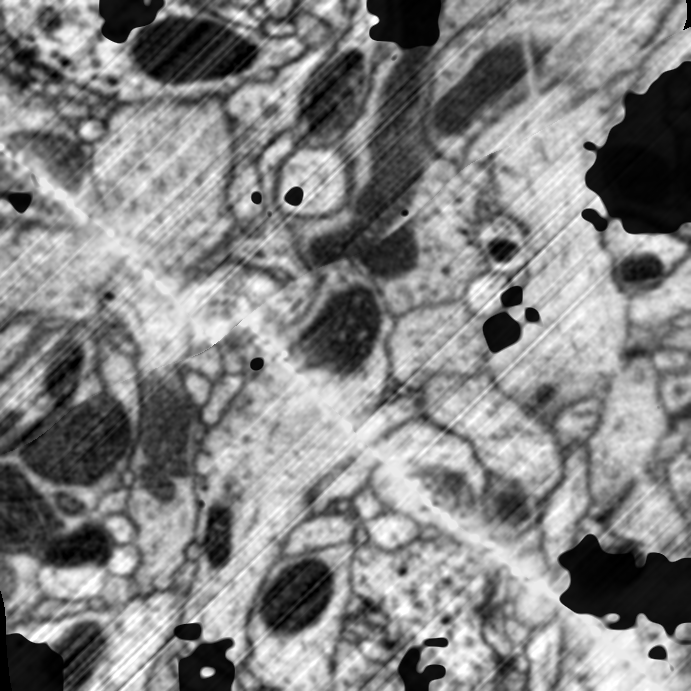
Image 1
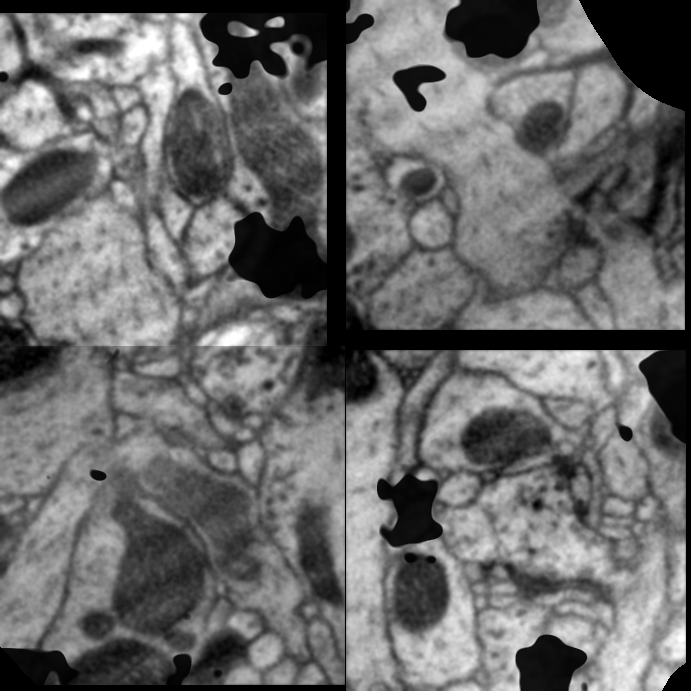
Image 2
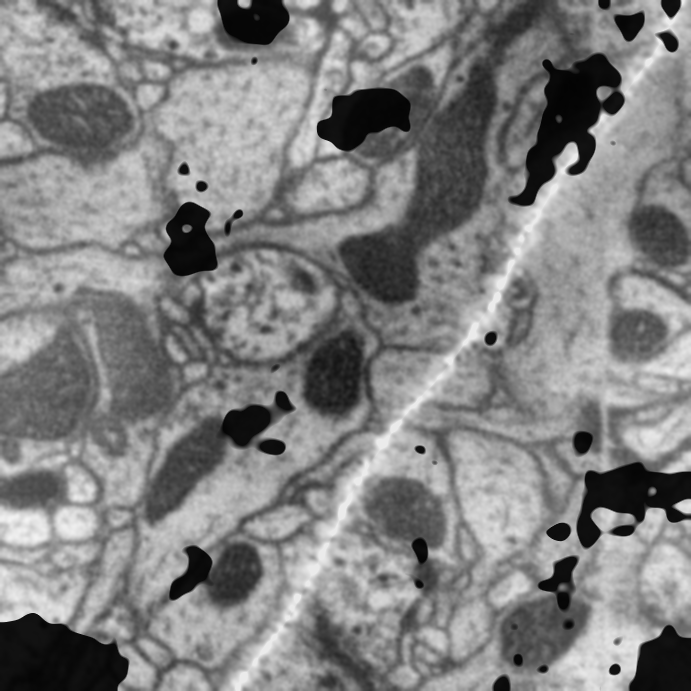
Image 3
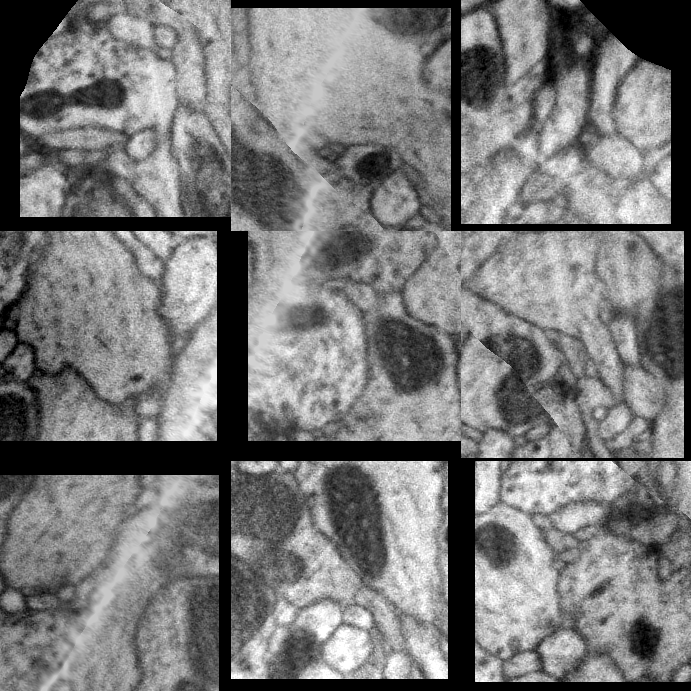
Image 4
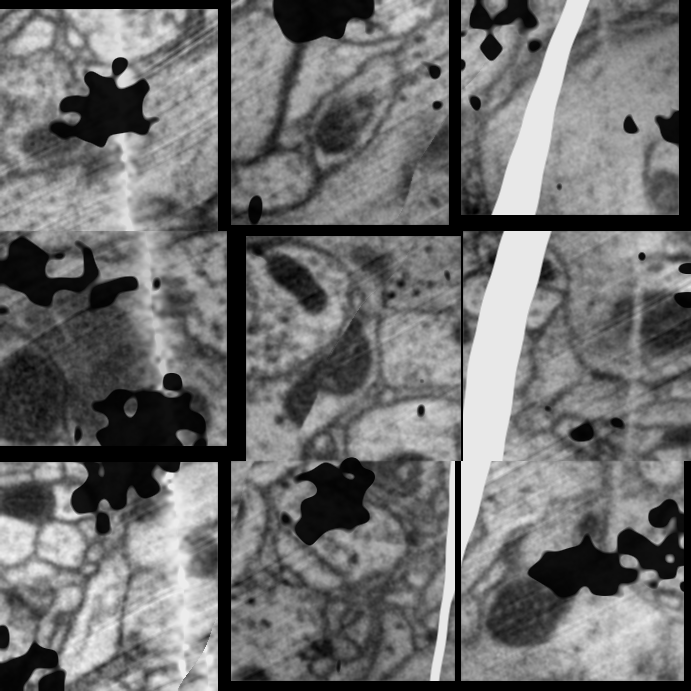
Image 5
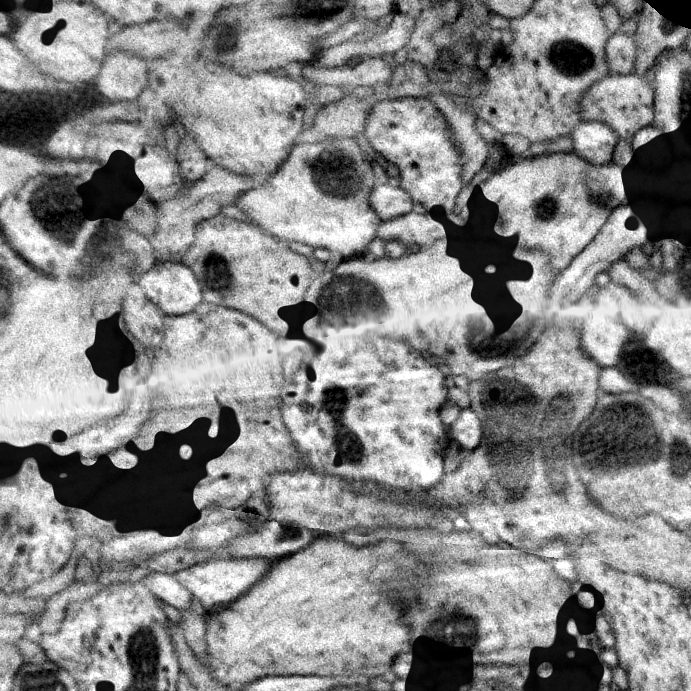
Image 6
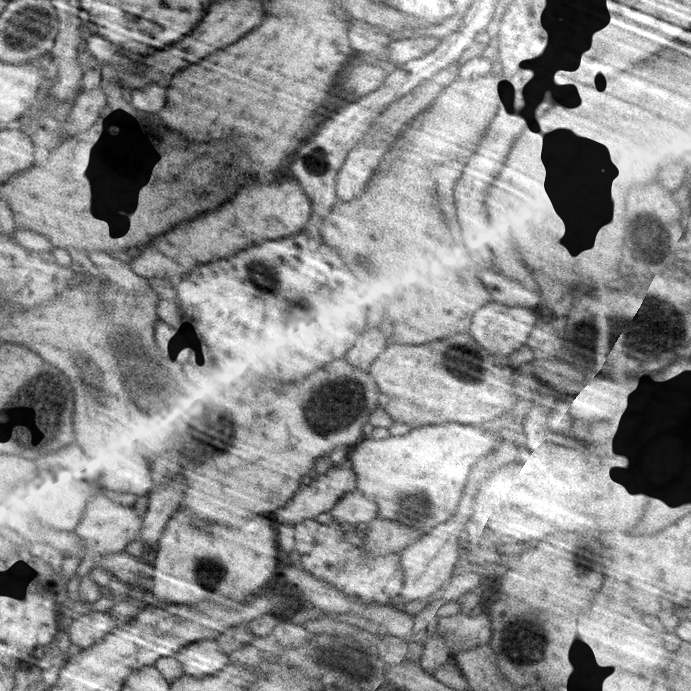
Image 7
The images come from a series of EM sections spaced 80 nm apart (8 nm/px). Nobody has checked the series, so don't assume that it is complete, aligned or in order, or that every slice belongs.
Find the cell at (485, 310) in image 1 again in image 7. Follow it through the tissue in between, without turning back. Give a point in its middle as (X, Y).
(501, 330)

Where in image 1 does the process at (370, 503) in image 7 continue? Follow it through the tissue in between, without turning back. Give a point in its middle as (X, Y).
(391, 531)

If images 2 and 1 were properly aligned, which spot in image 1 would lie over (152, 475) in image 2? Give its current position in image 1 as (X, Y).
(101, 368)

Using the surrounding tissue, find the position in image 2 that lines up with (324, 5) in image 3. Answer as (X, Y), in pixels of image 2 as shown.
(72, 120)

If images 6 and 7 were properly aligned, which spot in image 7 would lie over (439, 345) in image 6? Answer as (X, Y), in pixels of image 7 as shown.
(254, 391)

